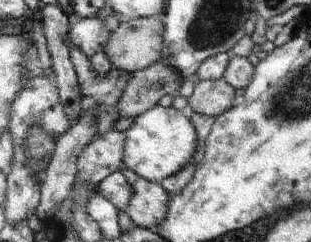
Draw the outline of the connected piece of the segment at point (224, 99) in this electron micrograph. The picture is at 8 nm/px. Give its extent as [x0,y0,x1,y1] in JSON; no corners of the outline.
[187,79,235,117]

